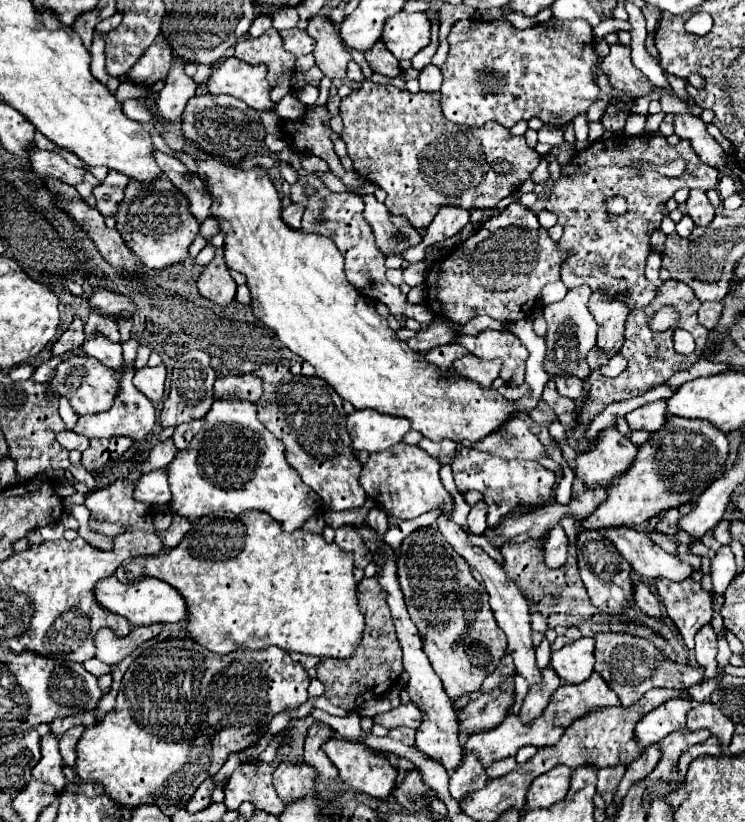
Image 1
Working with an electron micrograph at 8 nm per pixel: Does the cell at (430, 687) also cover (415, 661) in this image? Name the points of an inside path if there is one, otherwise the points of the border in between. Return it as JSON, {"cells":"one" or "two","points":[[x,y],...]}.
{"cells":"one","points":[[421,674]]}

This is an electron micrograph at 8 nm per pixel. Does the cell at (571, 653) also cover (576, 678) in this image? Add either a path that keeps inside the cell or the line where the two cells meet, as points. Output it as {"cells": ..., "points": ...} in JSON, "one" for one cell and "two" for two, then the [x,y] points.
{"cells":"one","points":[[580,664]]}

